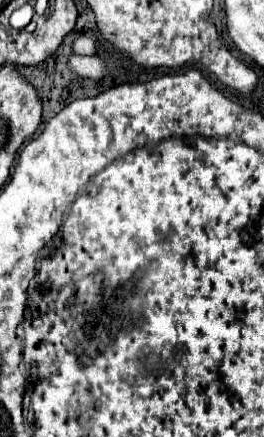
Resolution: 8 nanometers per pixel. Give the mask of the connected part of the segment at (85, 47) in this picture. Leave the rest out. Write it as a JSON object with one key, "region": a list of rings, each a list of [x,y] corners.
{"region":[[[79,36],[73,44],[71,44],[71,50],[75,54],[85,54],[85,56],[91,56],[95,54],[95,44],[97,40],[95,38],[89,38],[89,36]]]}

